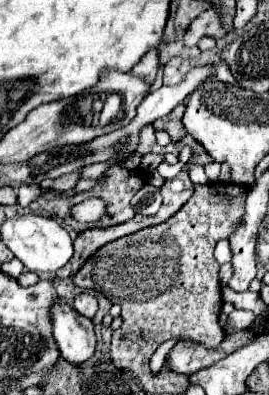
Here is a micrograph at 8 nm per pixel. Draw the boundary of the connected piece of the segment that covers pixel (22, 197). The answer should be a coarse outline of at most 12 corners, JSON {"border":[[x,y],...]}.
{"border":[[38,185],[18,187],[18,205],[28,207],[42,189]]}

